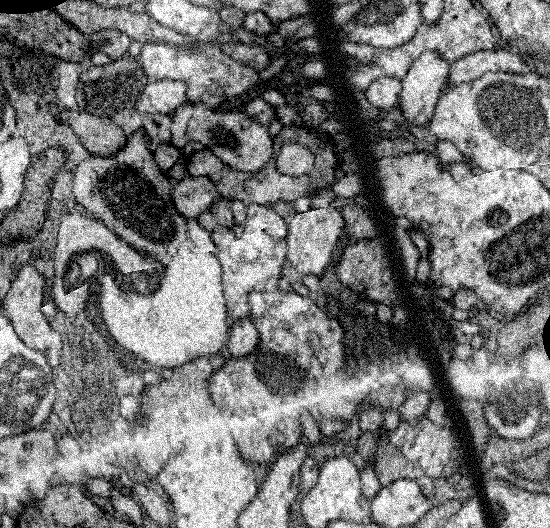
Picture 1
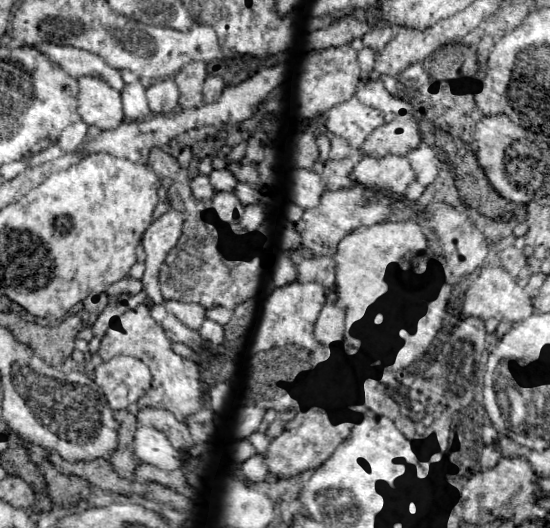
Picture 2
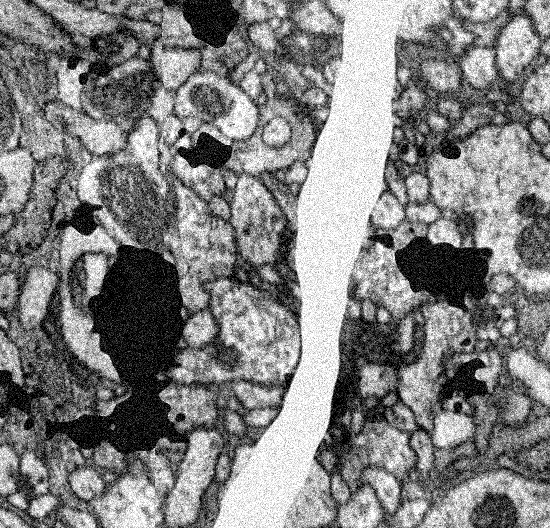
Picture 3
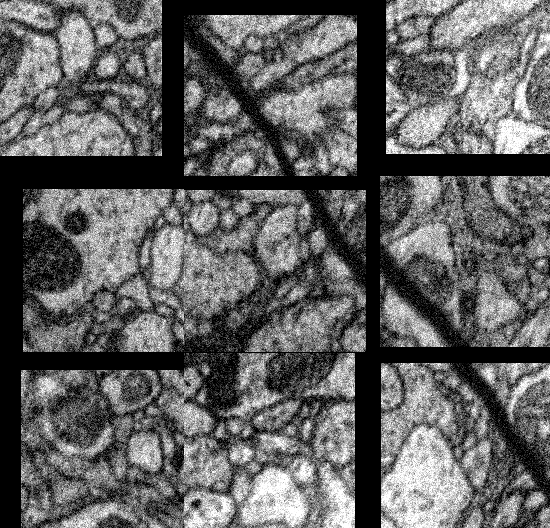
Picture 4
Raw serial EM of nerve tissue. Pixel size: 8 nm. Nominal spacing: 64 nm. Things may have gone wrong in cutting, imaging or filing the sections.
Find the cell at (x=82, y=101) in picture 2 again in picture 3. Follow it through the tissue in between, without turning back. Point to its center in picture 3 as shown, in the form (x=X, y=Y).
(x=518, y=45)

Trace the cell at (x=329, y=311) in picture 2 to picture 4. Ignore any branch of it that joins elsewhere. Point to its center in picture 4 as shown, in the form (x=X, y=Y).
(x=355, y=341)

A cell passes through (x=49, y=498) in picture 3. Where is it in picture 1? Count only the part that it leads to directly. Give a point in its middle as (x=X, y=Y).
(x=95, y=486)

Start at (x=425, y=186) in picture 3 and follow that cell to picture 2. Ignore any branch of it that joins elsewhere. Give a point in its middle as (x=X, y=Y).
(x=201, y=189)

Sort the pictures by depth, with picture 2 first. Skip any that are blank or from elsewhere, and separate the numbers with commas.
2, 4, 1, 3

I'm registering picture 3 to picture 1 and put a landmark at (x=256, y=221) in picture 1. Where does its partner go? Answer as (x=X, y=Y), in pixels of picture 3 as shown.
(x=243, y=191)

